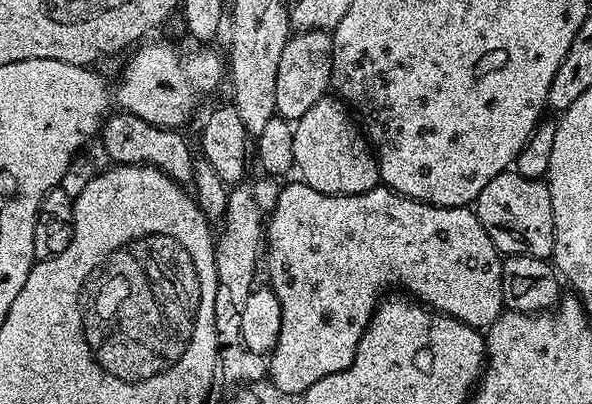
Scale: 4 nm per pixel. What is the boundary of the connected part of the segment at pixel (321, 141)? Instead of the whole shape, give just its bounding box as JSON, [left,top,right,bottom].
[293,96,381,196]

